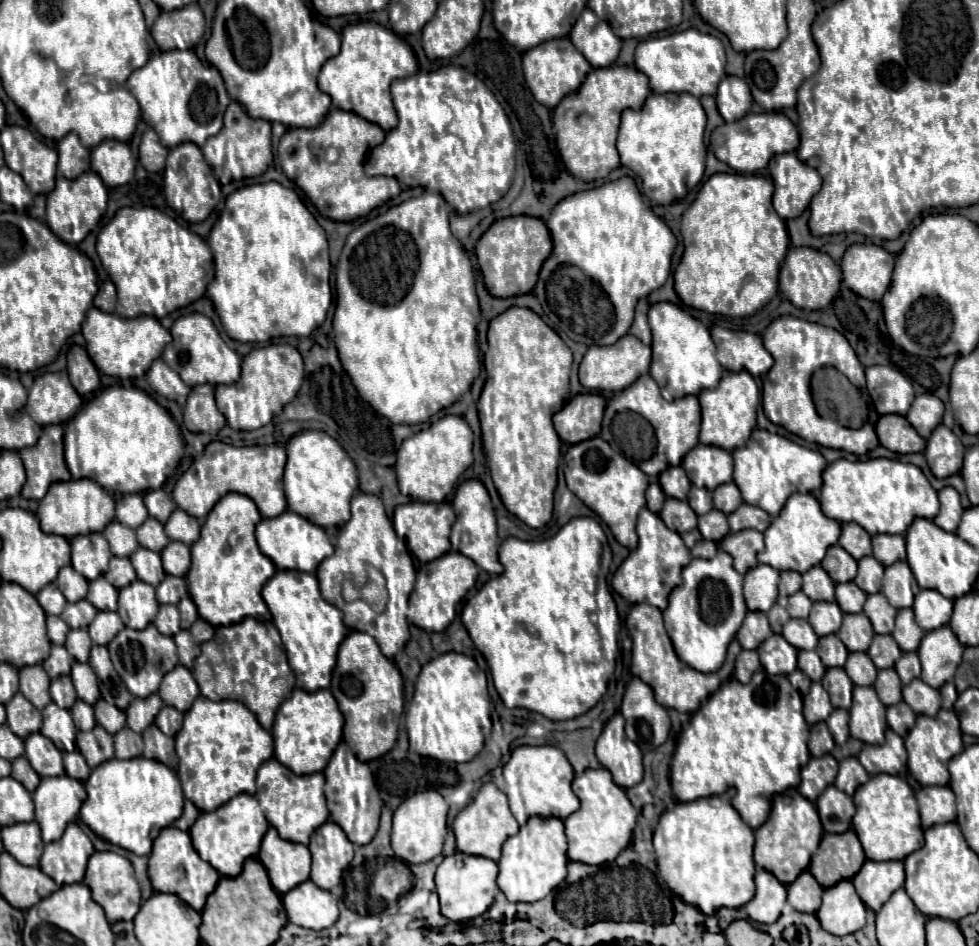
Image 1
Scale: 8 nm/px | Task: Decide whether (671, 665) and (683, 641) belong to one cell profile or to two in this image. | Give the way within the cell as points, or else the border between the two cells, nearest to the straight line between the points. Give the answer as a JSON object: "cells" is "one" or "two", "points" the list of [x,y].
{"cells":"two","points":[[663,612],[663,622],[678,659],[682,663],[689,665],[692,669],[697,669],[700,673],[715,673],[724,666],[728,649]]}

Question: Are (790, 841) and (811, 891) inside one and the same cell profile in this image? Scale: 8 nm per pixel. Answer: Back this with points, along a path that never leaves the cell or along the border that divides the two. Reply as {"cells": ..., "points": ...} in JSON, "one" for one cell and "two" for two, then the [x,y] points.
{"cells":"two","points":[[787,886],[790,885],[790,883],[793,883],[798,878],[798,875],[800,875],[800,873],[806,872],[808,870]]}

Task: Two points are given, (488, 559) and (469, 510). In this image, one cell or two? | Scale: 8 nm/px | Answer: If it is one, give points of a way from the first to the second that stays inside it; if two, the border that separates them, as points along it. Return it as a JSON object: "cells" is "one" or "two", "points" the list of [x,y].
{"cells":"one","points":[[482,535]]}

